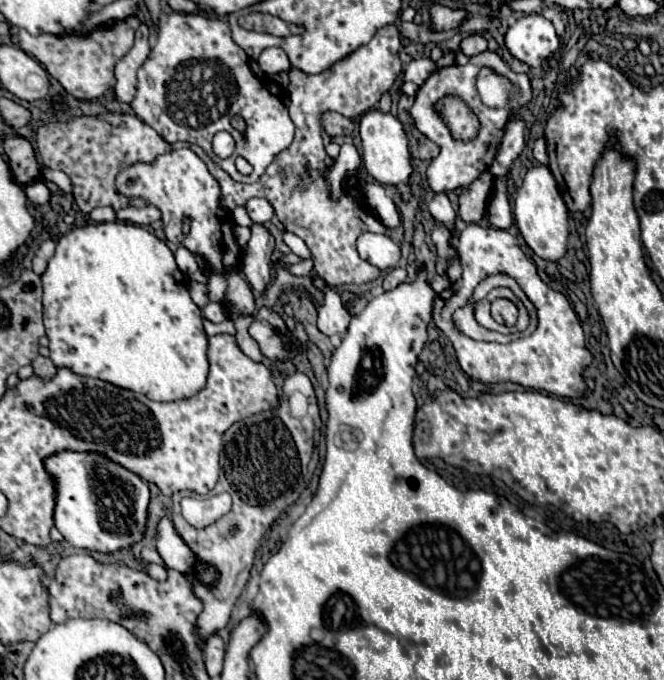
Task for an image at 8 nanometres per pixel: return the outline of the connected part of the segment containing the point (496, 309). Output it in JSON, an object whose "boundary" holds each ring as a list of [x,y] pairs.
{"boundary":[[[495,300],[491,304],[491,316],[499,322],[499,324],[505,324],[505,326],[513,326],[517,322],[517,308],[515,304],[507,302],[507,300]]]}

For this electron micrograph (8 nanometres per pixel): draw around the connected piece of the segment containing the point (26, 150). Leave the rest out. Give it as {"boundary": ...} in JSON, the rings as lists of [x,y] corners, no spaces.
{"boundary":[[[5,138],[3,148],[9,156],[9,164],[17,182],[29,184],[39,178],[39,164],[35,160],[33,146],[25,138]]]}

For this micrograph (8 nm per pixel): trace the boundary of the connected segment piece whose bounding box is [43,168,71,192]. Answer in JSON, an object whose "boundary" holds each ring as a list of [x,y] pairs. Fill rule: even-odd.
{"boundary":[[[43,170],[43,178],[49,182],[55,182],[63,192],[71,192],[71,180],[63,174],[63,172],[55,172],[55,170]]]}

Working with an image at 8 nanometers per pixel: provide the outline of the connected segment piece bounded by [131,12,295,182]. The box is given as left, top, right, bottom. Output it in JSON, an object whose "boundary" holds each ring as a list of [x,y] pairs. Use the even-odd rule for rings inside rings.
{"boundary":[[[173,12],[159,24],[157,44],[151,48],[149,58],[139,70],[137,94],[131,108],[137,118],[149,124],[165,142],[197,144],[235,182],[257,182],[271,160],[293,142],[295,126],[287,106],[283,106],[279,96],[271,94],[269,88],[251,74],[247,60],[245,50],[233,42],[231,28],[225,22]],[[233,114],[241,114],[247,120],[245,134],[229,124]],[[219,130],[227,130],[235,138],[237,150],[231,158],[219,158],[211,148],[211,140]],[[237,156],[253,166],[251,176],[237,172]]]}

